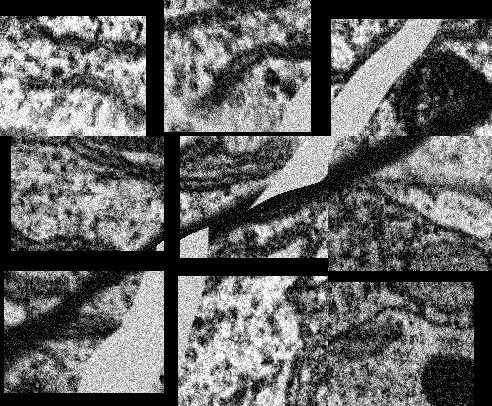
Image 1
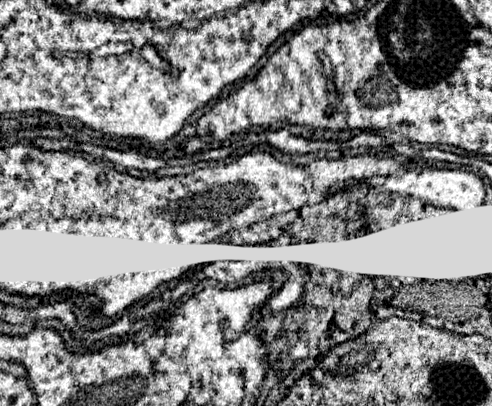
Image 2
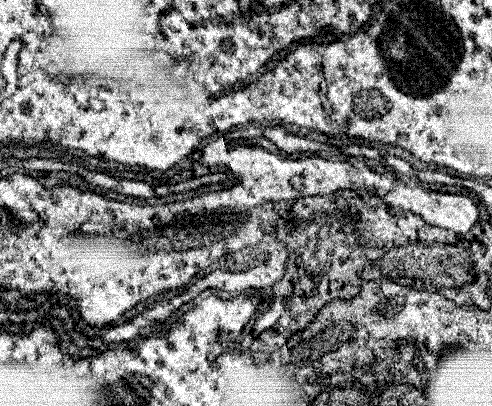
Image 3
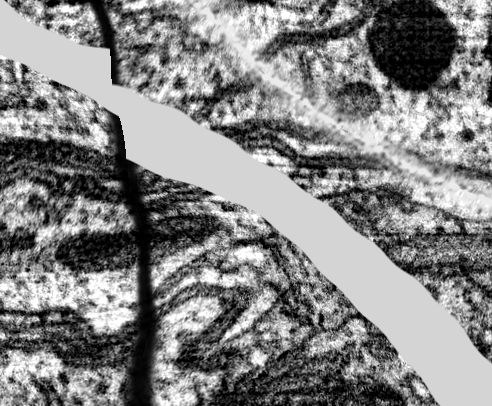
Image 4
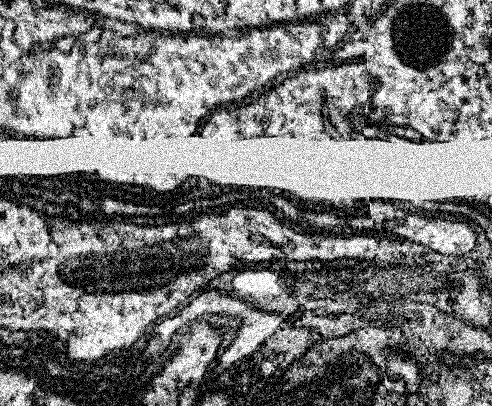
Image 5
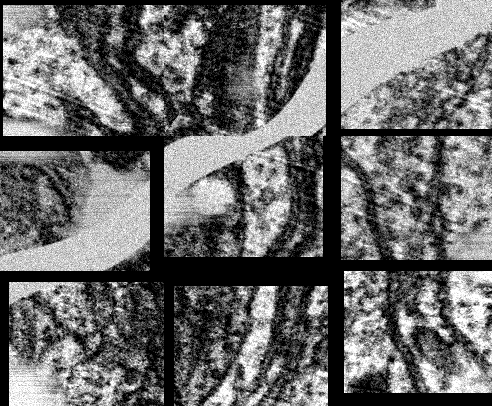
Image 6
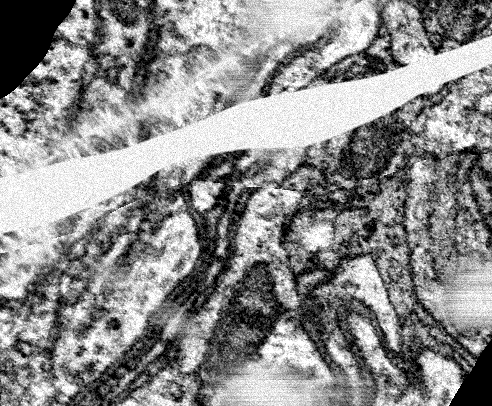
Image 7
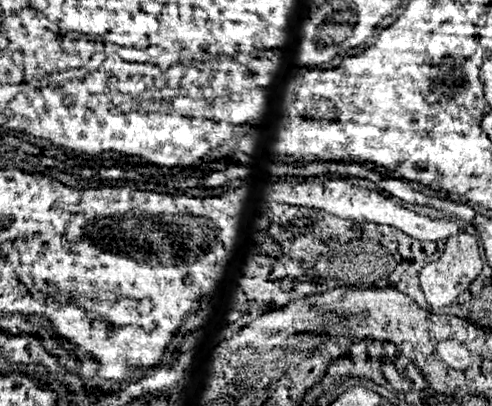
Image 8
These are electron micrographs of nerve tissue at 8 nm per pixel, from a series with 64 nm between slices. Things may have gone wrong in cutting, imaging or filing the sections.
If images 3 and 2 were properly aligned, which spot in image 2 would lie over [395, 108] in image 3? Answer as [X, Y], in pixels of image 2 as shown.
[397, 96]

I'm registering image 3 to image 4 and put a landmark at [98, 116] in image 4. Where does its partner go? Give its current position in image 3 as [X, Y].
[83, 112]

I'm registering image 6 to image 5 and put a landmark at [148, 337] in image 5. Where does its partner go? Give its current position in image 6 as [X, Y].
[156, 81]

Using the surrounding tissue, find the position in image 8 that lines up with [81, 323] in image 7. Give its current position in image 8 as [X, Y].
[73, 94]

